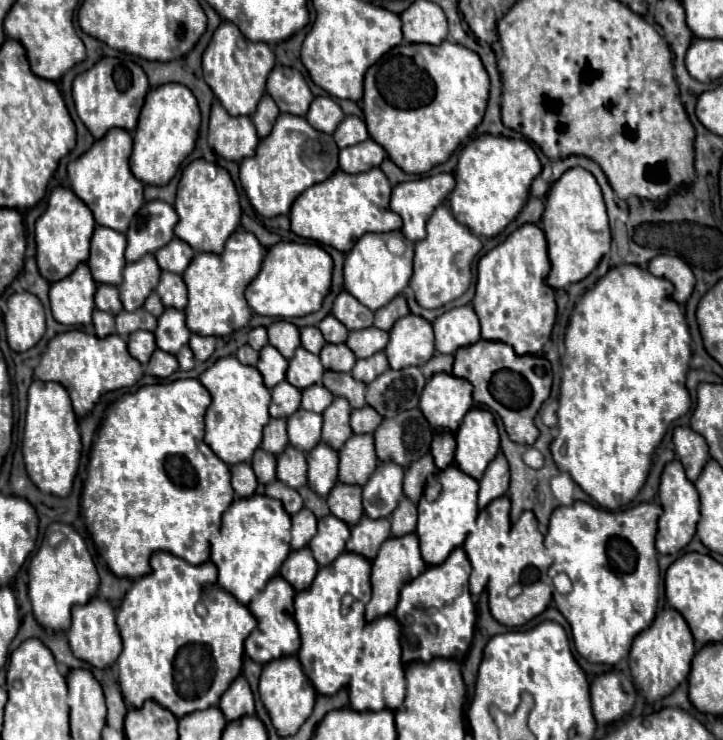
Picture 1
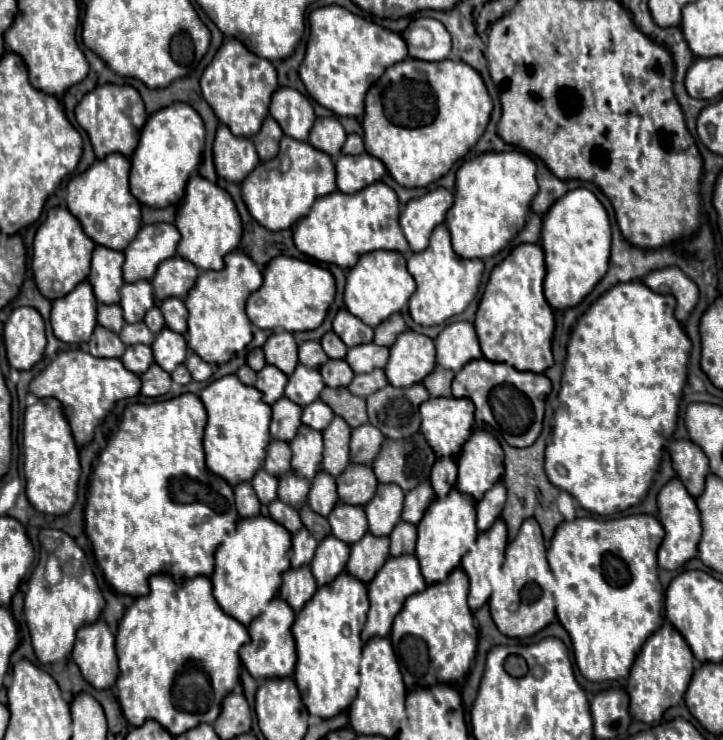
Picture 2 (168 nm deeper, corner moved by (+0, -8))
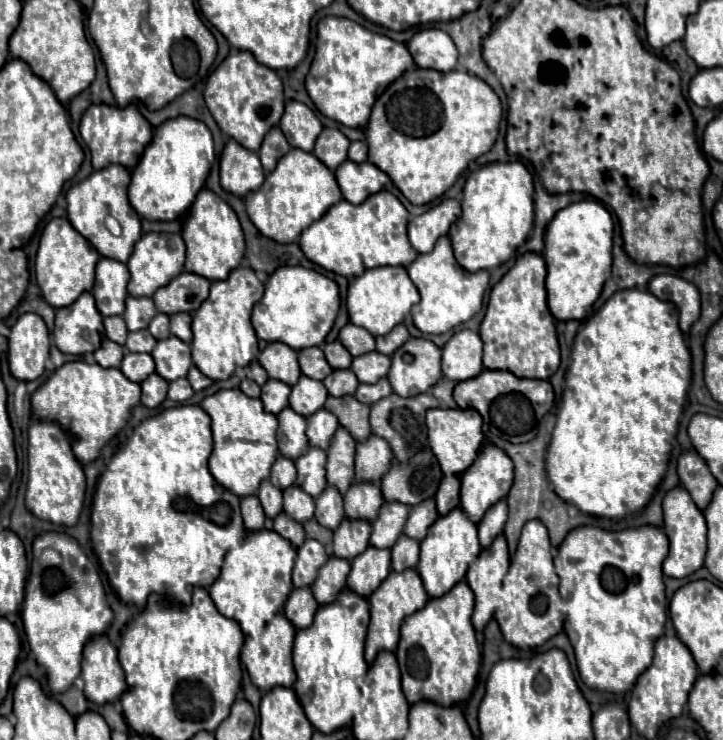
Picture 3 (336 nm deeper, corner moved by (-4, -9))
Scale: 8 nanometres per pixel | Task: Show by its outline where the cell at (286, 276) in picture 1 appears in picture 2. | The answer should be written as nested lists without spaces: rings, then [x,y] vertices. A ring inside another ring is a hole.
[[[275,257],[263,271],[263,285],[247,299],[247,315],[259,329],[283,329],[289,333],[317,329],[335,299],[335,279],[329,269],[293,257]]]

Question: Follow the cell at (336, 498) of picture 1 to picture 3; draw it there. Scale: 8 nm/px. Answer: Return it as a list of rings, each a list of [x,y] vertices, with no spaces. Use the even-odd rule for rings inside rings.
[[[343,518],[343,522],[335,528],[333,538],[333,554],[339,558],[355,558],[355,554],[361,554],[369,546],[371,536],[371,524],[367,520],[355,520],[355,518]]]

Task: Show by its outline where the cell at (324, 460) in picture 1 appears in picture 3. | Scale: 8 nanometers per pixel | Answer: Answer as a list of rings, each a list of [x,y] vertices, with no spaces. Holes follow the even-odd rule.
[[[327,486],[315,498],[315,520],[325,528],[335,530],[343,516],[343,496],[333,486]]]

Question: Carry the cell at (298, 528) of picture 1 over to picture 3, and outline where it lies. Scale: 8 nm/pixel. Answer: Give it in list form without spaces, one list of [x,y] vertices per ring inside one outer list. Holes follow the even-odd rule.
[[[307,538],[303,546],[297,550],[297,562],[293,570],[293,586],[307,586],[315,580],[323,562],[327,562],[329,554],[323,544],[313,538]]]

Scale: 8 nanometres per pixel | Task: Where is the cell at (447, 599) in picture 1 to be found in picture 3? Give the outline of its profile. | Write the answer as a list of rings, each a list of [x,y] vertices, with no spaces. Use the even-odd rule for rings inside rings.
[[[461,580],[447,594],[429,598],[421,610],[405,618],[395,656],[403,676],[403,694],[409,704],[429,700],[439,706],[451,706],[463,704],[471,696],[481,662],[481,650],[471,624],[473,602],[471,588]]]

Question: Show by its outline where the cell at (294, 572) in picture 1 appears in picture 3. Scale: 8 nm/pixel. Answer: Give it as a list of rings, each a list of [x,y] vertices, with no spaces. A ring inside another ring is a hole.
[[[303,586],[303,588],[293,588],[291,590],[283,612],[291,620],[291,624],[297,630],[301,630],[301,628],[311,626],[317,608],[319,608],[319,604],[315,602],[311,586]]]

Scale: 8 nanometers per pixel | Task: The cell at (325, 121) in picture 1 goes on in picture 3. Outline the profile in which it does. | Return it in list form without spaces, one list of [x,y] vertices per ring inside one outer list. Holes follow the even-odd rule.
[[[325,128],[315,142],[313,154],[329,170],[335,170],[343,160],[347,160],[347,148],[349,148],[349,138],[339,128]]]

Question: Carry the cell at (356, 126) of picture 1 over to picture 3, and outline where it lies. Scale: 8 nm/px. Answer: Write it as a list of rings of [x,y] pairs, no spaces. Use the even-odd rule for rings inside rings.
[[[351,142],[351,146],[349,146],[349,160],[365,162],[367,160],[367,144],[365,142]]]

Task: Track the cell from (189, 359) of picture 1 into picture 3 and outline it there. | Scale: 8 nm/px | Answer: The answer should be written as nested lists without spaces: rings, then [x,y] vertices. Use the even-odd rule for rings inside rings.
[[[177,378],[175,382],[169,384],[169,394],[167,394],[171,400],[175,402],[185,402],[193,396],[193,388],[191,384],[187,382],[187,378]]]

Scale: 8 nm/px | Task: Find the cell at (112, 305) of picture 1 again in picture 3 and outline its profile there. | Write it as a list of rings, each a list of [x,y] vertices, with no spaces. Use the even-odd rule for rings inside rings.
[[[107,316],[105,320],[105,330],[107,330],[107,338],[117,342],[117,344],[125,344],[125,338],[127,338],[127,326],[125,326],[125,320],[121,316]]]

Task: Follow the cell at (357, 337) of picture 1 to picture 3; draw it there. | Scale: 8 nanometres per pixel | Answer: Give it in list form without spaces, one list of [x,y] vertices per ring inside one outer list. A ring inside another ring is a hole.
[[[373,350],[371,354],[361,354],[359,358],[353,358],[351,370],[359,378],[359,382],[373,384],[379,378],[387,376],[389,366],[391,366],[391,358],[381,354],[381,352],[377,352],[377,350]]]

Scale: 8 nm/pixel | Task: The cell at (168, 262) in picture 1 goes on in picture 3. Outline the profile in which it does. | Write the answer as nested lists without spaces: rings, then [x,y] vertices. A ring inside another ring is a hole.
[[[181,272],[175,276],[169,284],[161,286],[155,294],[155,308],[163,314],[175,314],[175,312],[189,312],[193,314],[199,304],[207,298],[211,282],[199,274]]]

